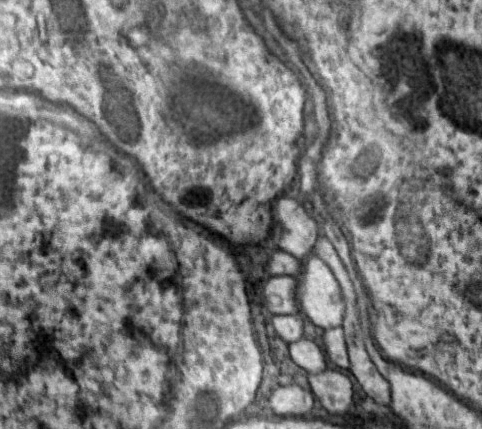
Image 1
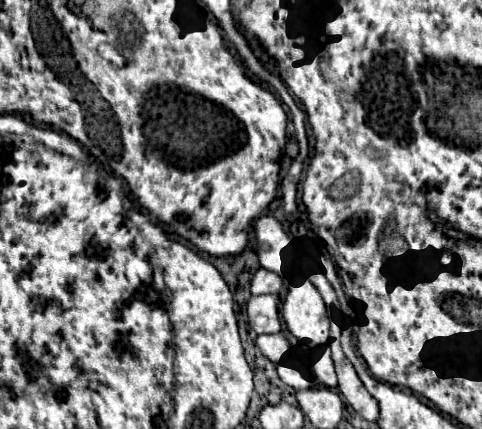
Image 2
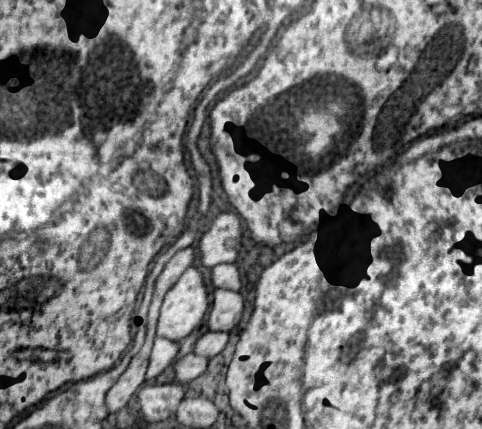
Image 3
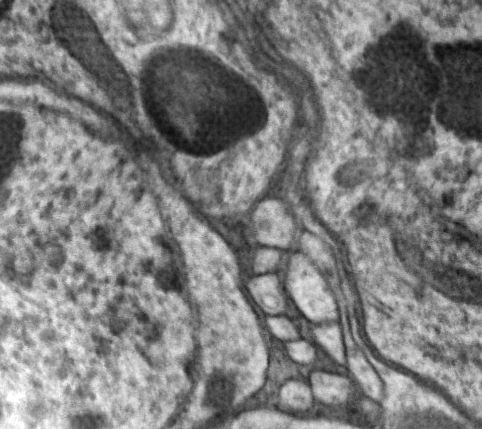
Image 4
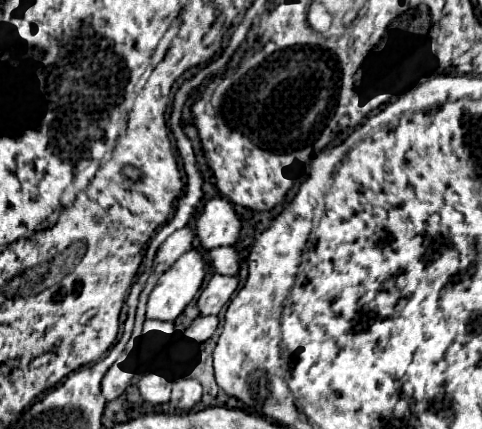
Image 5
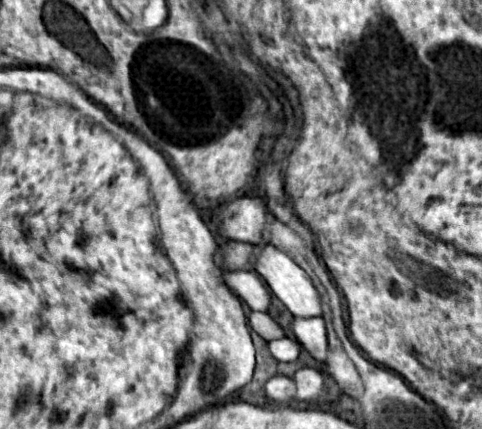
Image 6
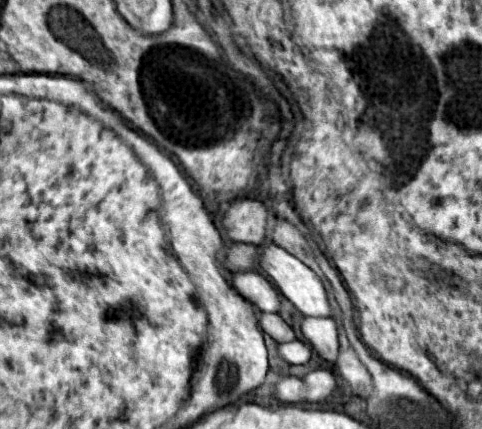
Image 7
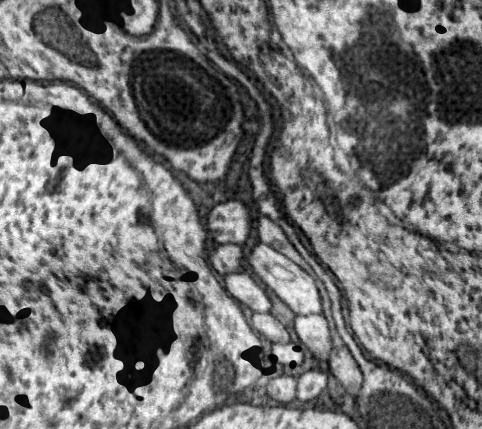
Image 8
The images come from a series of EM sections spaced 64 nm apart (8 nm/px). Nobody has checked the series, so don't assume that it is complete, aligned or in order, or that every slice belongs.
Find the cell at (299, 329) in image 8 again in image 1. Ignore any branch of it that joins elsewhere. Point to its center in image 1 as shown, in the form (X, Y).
(335, 340)

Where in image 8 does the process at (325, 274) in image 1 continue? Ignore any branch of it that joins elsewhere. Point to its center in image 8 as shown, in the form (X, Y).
(295, 288)

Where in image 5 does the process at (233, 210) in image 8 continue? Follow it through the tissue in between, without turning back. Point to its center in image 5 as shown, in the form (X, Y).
(218, 226)

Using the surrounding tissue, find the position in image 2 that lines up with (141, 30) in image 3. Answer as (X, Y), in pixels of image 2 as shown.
(355, 37)

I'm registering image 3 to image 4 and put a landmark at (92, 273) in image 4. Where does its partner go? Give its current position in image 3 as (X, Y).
(406, 301)

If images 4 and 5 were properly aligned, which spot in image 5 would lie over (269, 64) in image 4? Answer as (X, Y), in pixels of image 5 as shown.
(212, 64)

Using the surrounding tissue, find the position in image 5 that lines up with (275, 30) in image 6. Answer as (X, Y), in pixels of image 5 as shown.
(199, 32)

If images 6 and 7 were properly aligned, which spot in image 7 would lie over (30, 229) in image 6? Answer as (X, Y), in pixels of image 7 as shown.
(41, 236)

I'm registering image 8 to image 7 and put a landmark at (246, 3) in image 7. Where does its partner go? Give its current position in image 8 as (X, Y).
(234, 5)

